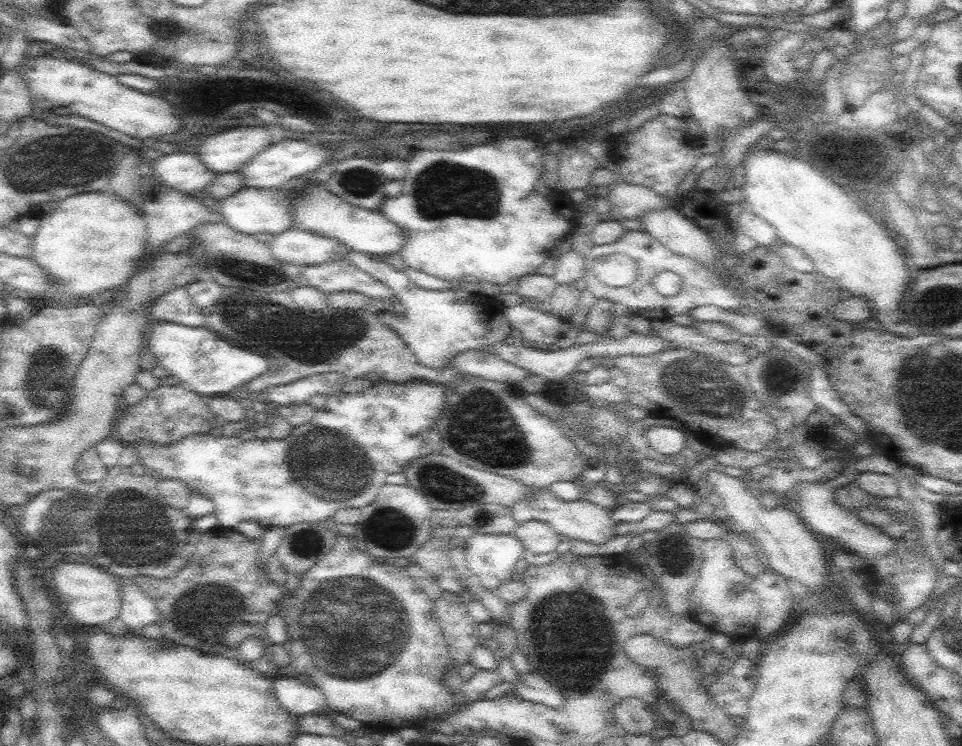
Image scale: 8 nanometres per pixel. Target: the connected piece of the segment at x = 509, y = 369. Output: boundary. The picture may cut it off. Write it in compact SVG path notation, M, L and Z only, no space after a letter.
M481 350L460 352L458 356L454 356L448 362L448 366L457 368L463 376L480 376L486 380L509 382L513 385L526 380L531 374L528 369L506 362L504 358L500 358L492 352Z

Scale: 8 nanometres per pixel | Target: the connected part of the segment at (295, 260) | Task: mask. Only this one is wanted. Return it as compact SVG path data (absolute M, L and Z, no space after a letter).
M297 227L274 235L274 239L267 244L275 258L302 267L348 260L348 253L353 250L336 238Z

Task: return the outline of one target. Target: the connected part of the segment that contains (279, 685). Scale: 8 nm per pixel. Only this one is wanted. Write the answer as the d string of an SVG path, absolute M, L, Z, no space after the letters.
M274 678L273 692L282 708L302 718L306 714L318 714L330 710L324 694L314 685L307 686L298 678Z

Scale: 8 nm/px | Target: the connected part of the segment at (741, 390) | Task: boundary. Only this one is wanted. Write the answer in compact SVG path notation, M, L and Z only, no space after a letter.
M676 347L658 354L648 356L618 356L615 366L620 368L628 378L628 398L622 404L614 405L620 411L632 407L646 409L650 416L668 416L680 421L689 434L693 434L704 445L710 448L726 450L746 450L760 452L770 449L769 444L776 435L776 413L767 409L755 396L747 377L746 367L721 361L718 357L694 352L689 348Z

